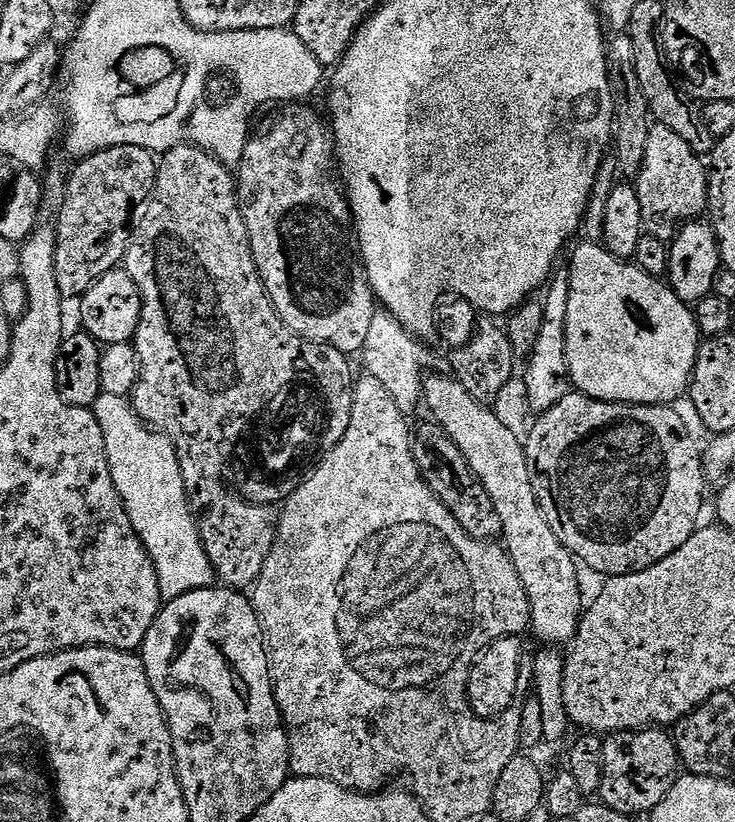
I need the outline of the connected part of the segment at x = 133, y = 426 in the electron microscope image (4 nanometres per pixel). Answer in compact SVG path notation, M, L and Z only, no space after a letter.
M105 395L108 414L104 422L97 422L103 434L104 451L112 456L113 479L156 566L161 599L175 600L182 594L211 587L216 580L213 566L198 539L197 523L188 508L172 442L149 430L122 398Z

